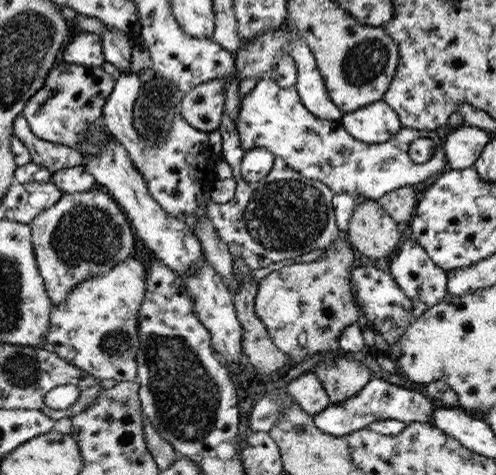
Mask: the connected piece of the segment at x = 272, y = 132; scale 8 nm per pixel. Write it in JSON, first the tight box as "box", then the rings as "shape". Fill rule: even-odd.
{"box":[236,79,446,201],"shape":[[[271,79],[258,81],[243,99],[240,117],[236,120],[239,145],[245,151],[266,149],[283,158],[290,167],[306,178],[325,183],[334,194],[363,194],[379,201],[386,193],[405,186],[426,182],[446,166],[442,133],[403,127],[389,142],[369,144],[354,139],[340,121],[318,118],[301,102],[295,86],[282,87]],[[428,138],[439,142],[434,156],[423,163],[414,162],[408,154],[412,140]]]}

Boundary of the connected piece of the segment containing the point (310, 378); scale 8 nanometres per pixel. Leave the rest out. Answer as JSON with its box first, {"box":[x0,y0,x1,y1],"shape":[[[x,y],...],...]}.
{"box":[286,371,331,415],"shape":[[[304,371],[293,379],[286,390],[311,415],[322,412],[331,403],[321,379],[312,371]]]}

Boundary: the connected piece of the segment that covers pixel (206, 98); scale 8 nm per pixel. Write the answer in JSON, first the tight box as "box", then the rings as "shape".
{"box":[181,82,226,134],"shape":[[[225,82],[198,85],[183,96],[181,107],[181,115],[190,126],[206,134],[217,131],[226,113]]]}

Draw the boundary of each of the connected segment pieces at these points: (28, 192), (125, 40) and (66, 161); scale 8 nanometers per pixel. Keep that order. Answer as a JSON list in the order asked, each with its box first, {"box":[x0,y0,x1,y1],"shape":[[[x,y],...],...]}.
[{"box":[8,181,63,224],"shape":[[[14,181],[8,192],[8,198],[18,200],[18,222],[26,224],[52,207],[62,196],[63,192],[52,182],[20,184]]]},{"box":[100,27,134,76],"shape":[[[109,27],[100,35],[104,39],[102,43],[106,60],[118,69],[120,76],[134,74],[131,70],[133,42],[128,38],[127,32]]]},{"box":[13,115,86,173],"shape":[[[23,115],[13,122],[13,135],[29,147],[34,164],[39,164],[52,173],[72,166],[80,166],[86,160],[81,151],[73,147],[49,142],[37,136]]]}]

